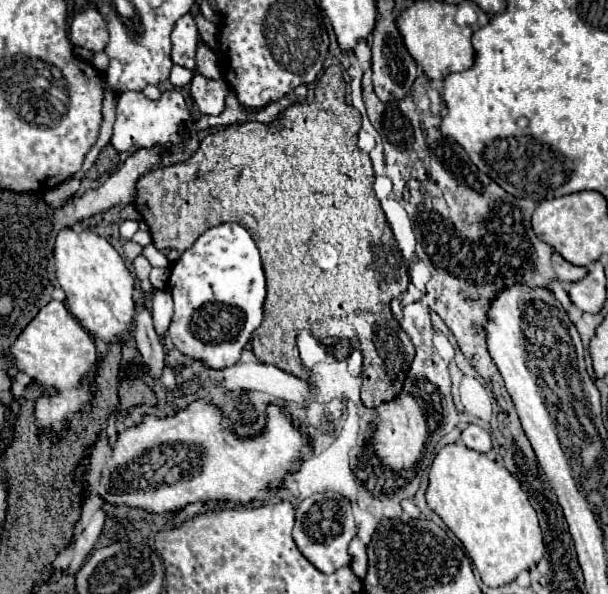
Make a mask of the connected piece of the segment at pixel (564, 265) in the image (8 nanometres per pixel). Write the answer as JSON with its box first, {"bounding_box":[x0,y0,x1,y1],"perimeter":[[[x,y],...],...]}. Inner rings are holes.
{"bounding_box":[553,254,589,282],"perimeter":[[[553,254],[553,270],[557,274],[557,278],[561,282],[575,282],[575,280],[581,280],[589,270],[587,268],[579,268],[579,266],[573,266],[571,262],[567,262],[561,254]]]}

